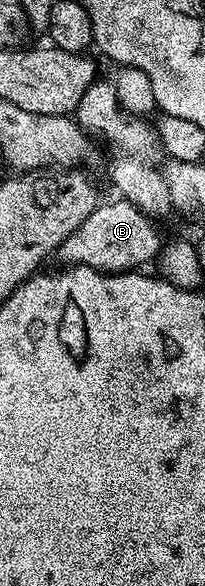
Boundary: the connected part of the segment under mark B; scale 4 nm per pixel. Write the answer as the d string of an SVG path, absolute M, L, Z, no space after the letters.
M114 198L111 204L106 202L99 203L96 210L92 210L92 214L88 214L88 218L84 218L84 222L80 222L80 226L76 226L76 230L72 230L72 234L68 234L68 238L64 238L64 242L58 247L57 259L62 259L63 265L80 265L95 268L97 272L113 274L116 272L133 272L141 269L142 264L157 261L163 247L164 239L158 233L158 228L153 219L147 216L145 212L139 210L135 204L130 204L127 200Z

